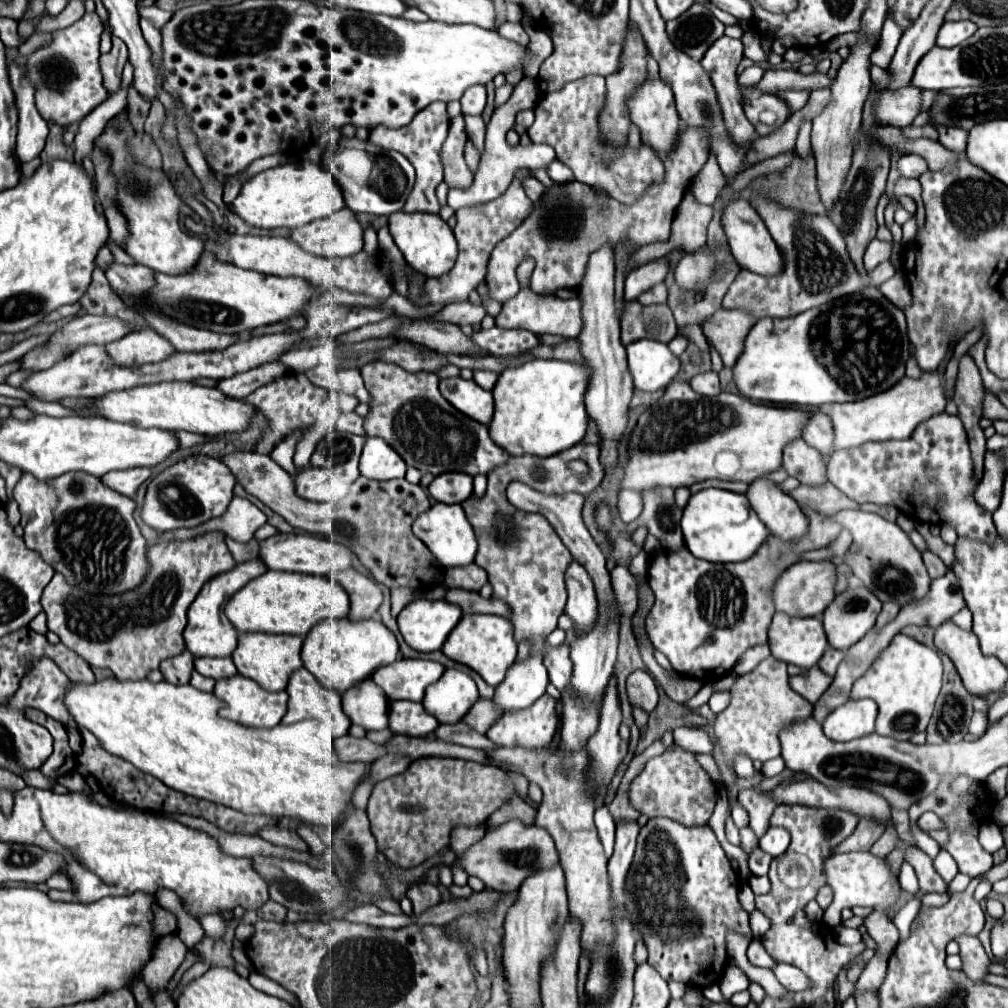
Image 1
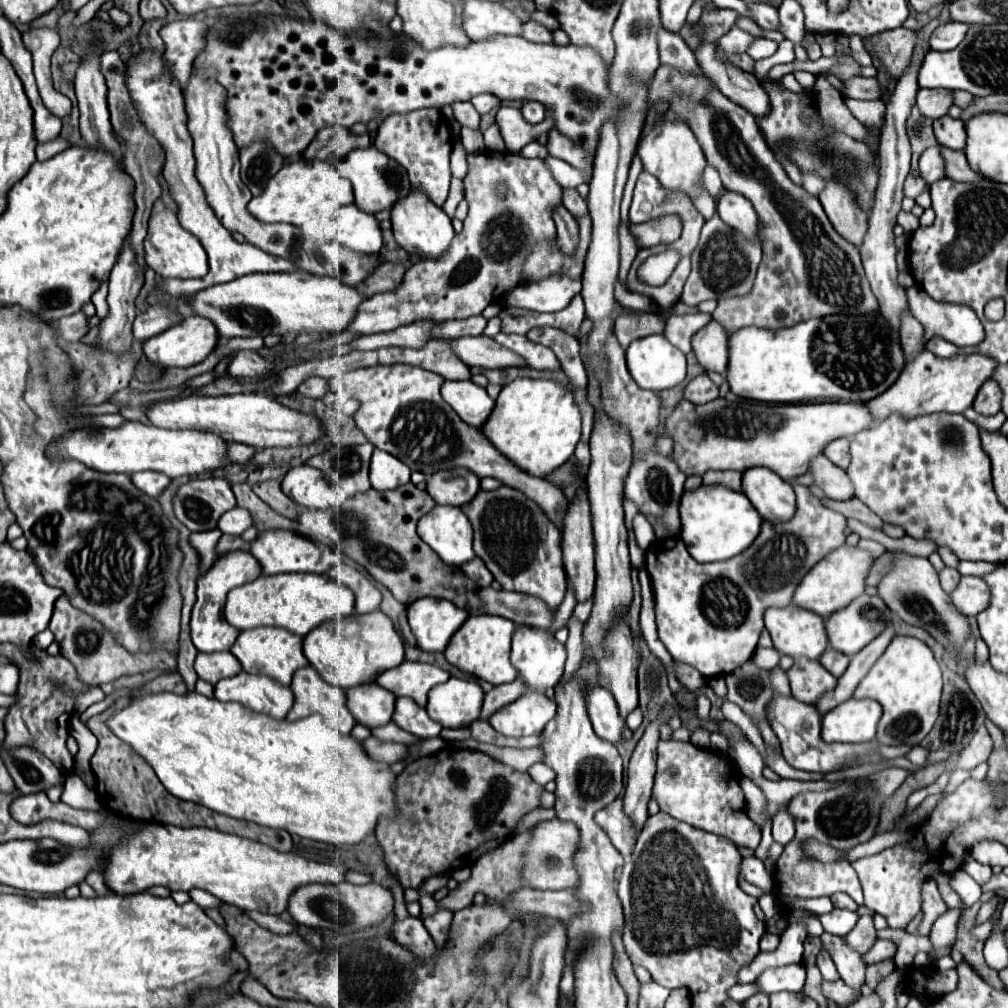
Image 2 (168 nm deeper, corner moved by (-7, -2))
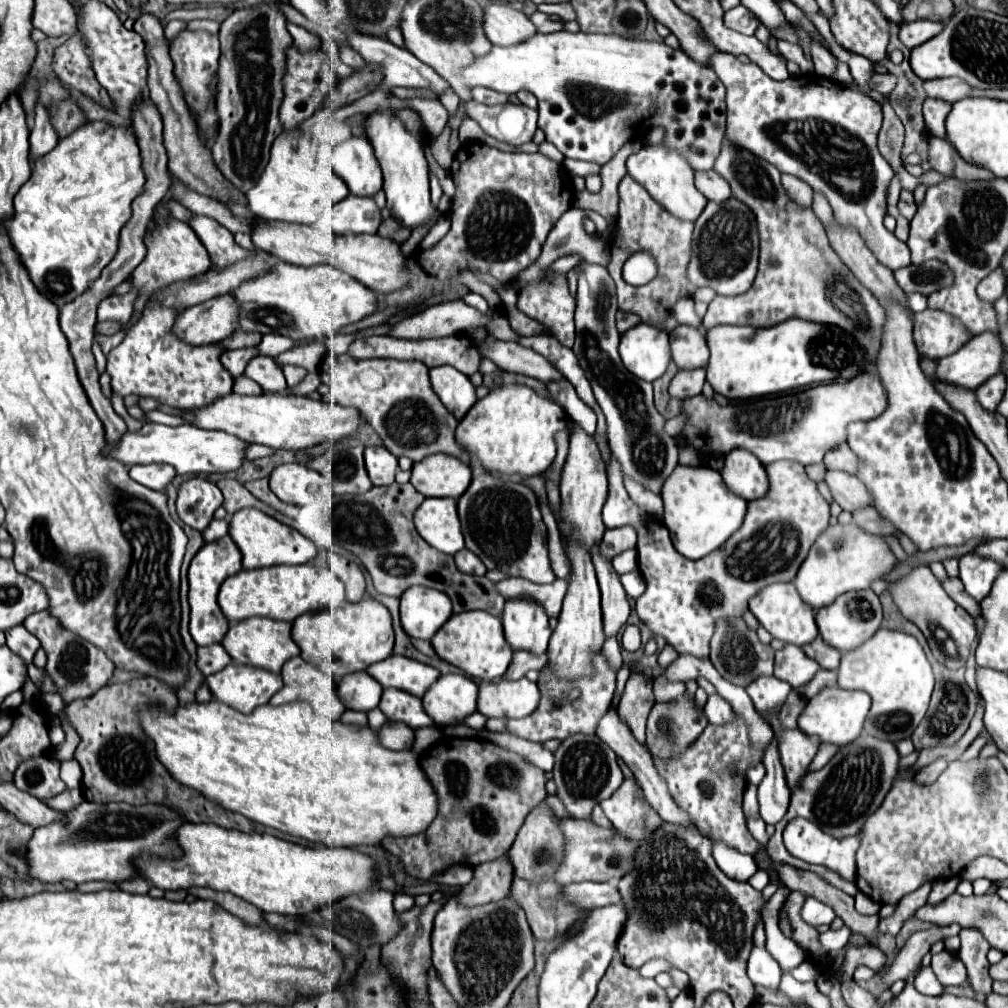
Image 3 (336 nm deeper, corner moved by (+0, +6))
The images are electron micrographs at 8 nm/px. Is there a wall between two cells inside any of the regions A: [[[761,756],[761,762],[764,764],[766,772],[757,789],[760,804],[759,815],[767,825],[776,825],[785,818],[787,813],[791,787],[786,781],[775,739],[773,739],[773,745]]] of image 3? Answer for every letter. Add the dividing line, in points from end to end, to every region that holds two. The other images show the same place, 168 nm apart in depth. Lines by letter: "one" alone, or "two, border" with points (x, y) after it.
A: one

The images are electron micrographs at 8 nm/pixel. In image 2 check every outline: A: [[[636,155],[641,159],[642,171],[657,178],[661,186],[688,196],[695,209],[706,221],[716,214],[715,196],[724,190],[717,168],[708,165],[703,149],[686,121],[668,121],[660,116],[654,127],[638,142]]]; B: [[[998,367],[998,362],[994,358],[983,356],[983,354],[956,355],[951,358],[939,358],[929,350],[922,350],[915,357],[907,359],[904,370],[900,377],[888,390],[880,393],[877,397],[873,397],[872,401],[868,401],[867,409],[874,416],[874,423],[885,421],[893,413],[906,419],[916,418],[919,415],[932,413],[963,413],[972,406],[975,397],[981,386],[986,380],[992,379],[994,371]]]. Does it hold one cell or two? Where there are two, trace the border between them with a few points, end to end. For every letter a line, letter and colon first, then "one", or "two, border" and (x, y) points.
A: two, border (707, 164), (702, 171), (701, 186), (714, 197)
B: one

